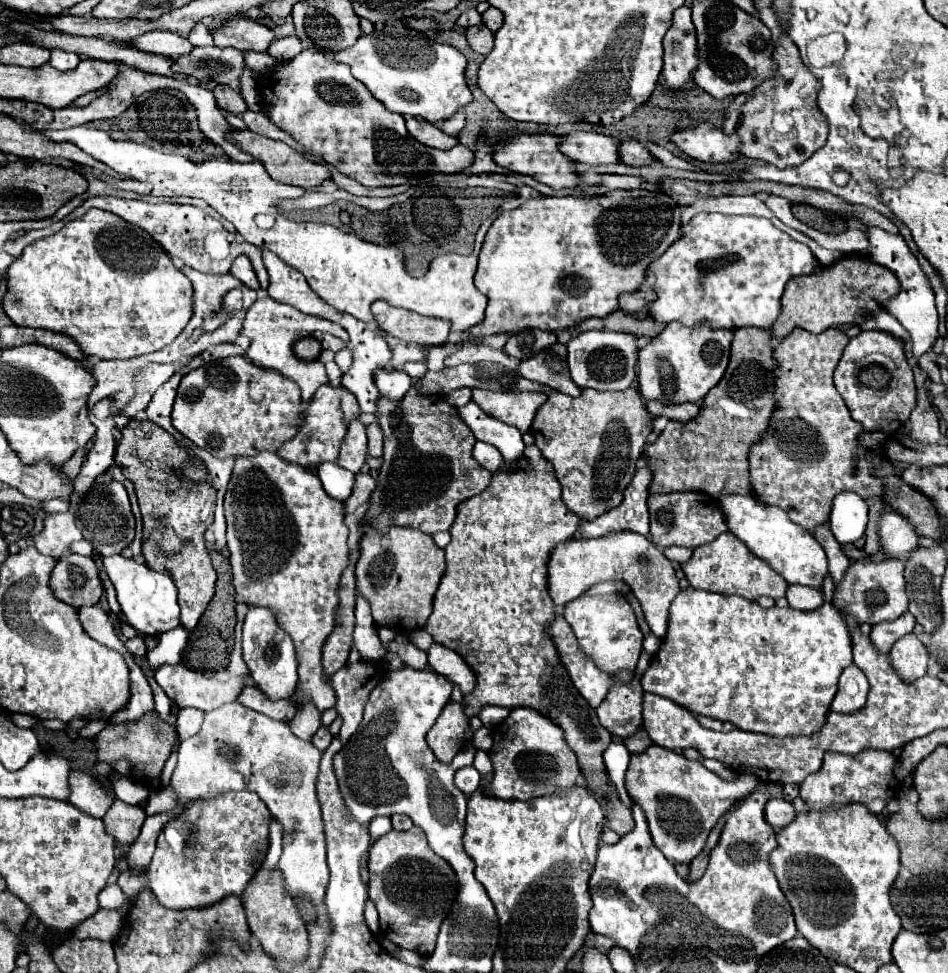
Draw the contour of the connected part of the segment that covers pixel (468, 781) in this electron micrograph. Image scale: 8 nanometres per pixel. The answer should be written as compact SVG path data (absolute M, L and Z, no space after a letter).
M464 766L464 768L456 770L454 784L464 792L464 796L470 796L472 792L476 792L480 788L480 774L478 774L478 770L474 770L474 766Z

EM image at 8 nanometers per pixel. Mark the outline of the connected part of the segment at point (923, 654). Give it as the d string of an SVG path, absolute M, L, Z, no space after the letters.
M906 634L900 640L896 640L888 656L894 672L904 682L916 682L926 674L928 650L914 634Z

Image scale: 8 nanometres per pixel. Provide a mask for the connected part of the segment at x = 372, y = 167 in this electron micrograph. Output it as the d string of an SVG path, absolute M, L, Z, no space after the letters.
M302 50L296 58L288 60L286 66L280 66L278 70L270 70L270 74L260 76L260 86L266 90L258 90L262 96L262 112L270 118L272 124L280 126L286 134L290 134L306 152L312 152L314 156L324 158L326 164L338 168L348 178L354 178L356 182L364 186L384 186L392 184L390 178L384 176L412 176L412 174L438 174L438 172L462 172L468 168L474 160L474 154L470 148L458 144L452 150L436 150L426 148L424 144L410 138L404 116L388 112L374 96L350 74L348 64L336 64L324 58L322 52L316 50Z

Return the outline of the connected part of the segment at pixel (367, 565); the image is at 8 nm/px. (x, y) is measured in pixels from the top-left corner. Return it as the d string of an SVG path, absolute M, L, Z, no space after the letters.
M390 528L386 534L366 532L366 538L360 540L360 560L356 564L356 590L370 602L372 618L378 626L388 626L398 632L414 632L426 626L426 620L432 612L432 598L440 584L440 578L446 570L444 550L440 550L432 536L410 530L410 528Z

